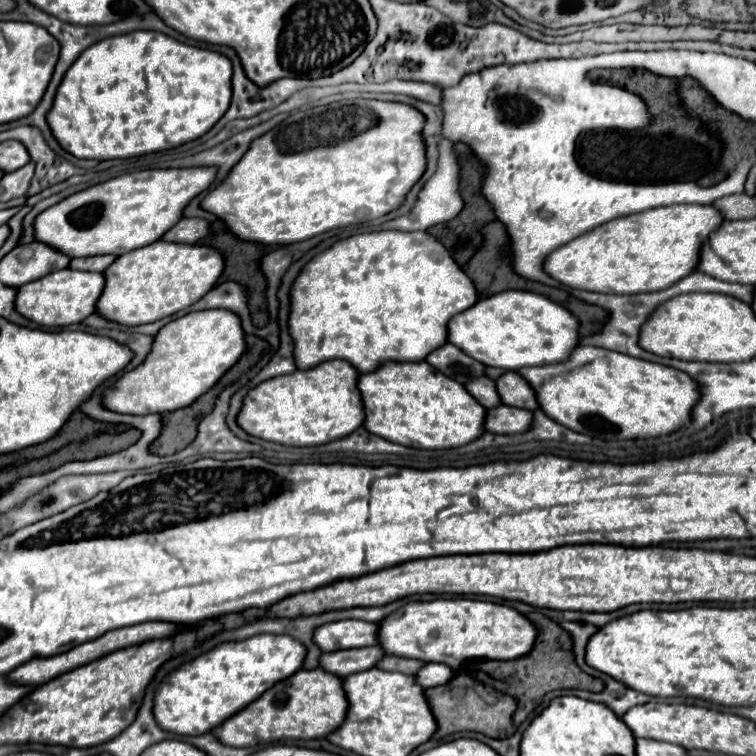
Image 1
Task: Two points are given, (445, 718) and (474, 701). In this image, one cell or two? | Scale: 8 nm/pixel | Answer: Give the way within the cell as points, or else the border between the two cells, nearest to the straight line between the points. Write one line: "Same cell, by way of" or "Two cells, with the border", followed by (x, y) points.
Same cell, by way of (459, 708)

